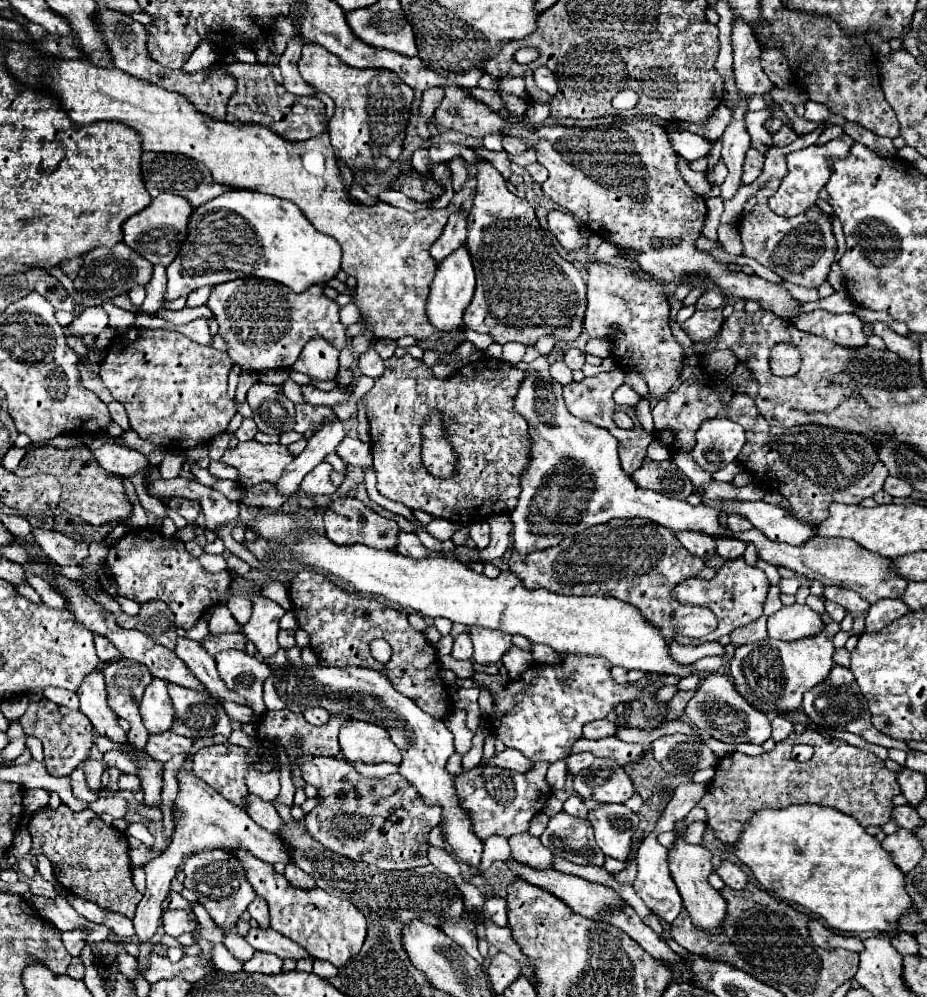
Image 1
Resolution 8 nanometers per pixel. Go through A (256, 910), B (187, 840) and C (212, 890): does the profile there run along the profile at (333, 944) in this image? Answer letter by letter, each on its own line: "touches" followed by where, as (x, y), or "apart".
A: touches (267, 907)
B: touches (253, 854)
C: touches (246, 872)

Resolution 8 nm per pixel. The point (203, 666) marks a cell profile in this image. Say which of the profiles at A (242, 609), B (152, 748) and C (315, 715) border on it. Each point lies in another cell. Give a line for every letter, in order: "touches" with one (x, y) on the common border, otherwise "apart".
A: apart
B: apart
C: apart

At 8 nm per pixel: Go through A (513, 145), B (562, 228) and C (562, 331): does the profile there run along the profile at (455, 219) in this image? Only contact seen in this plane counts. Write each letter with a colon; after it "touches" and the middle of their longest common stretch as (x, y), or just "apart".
A: apart
B: apart
C: touches (467, 229)

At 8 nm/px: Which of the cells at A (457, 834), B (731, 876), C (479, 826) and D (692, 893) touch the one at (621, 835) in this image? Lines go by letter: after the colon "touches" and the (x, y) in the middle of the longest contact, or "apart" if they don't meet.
A: apart
B: apart
C: apart
D: apart

